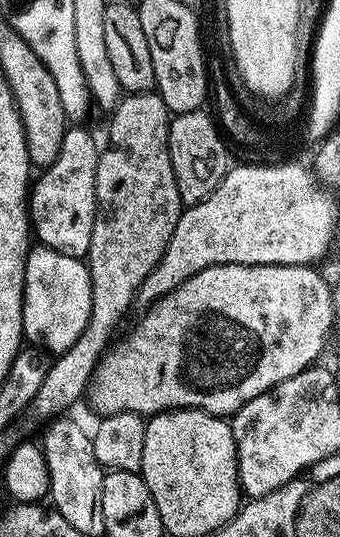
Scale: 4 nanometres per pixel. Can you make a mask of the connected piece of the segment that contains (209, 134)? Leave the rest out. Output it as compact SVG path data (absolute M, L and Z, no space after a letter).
M199 109L177 114L168 125L170 165L173 166L174 181L177 182L178 193L184 205L200 203L210 193L214 193L214 189L230 170L228 151L224 148L225 136L217 120L205 111Z

